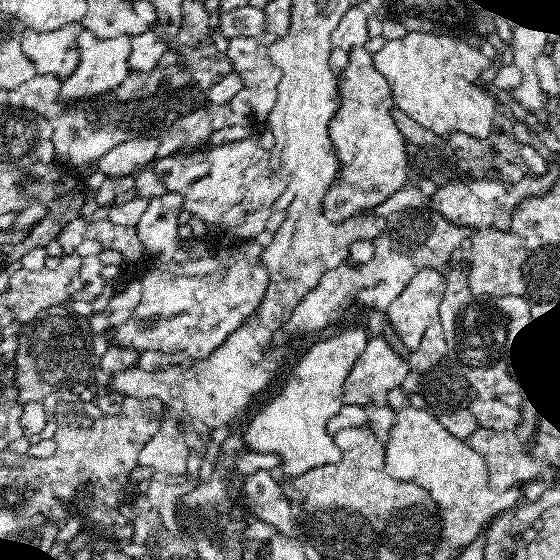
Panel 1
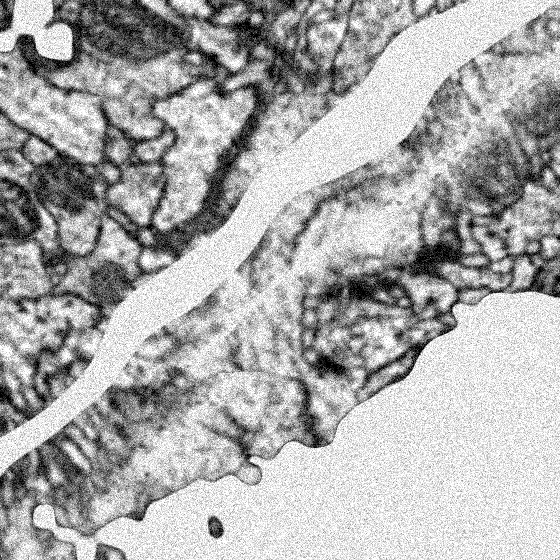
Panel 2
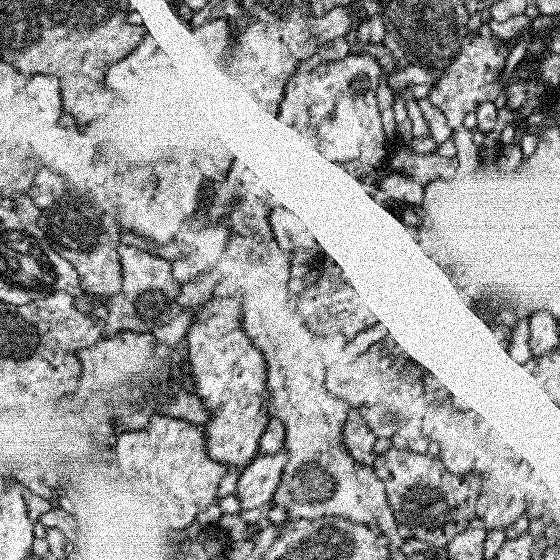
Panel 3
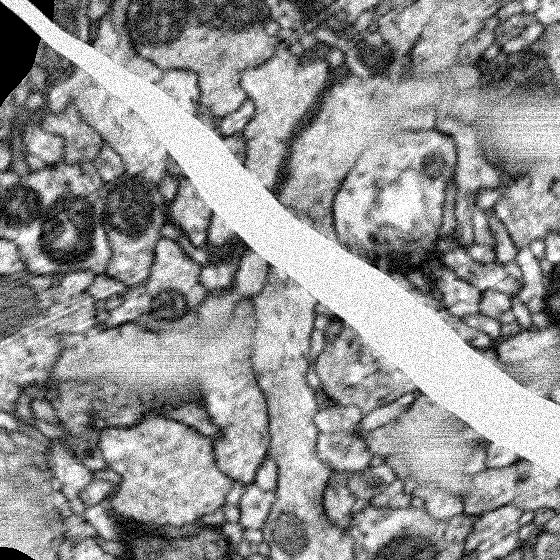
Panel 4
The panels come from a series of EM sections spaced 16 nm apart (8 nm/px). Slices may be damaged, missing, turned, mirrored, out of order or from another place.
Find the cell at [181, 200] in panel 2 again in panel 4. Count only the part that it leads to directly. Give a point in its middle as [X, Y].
[284, 92]

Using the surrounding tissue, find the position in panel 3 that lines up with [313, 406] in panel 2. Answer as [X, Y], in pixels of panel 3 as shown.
[270, 379]

